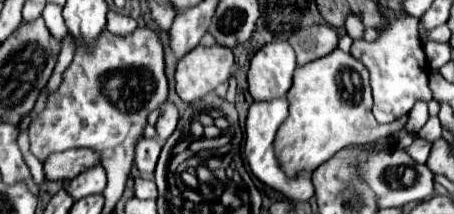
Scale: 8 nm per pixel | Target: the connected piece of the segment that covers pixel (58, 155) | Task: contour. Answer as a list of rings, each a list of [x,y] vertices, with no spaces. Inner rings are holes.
[[[77,148],[77,150],[65,150],[65,152],[55,152],[49,154],[47,160],[43,162],[43,172],[45,172],[45,180],[71,180],[77,174],[81,174],[81,170],[93,166],[99,162],[97,152],[89,152],[85,148]]]

